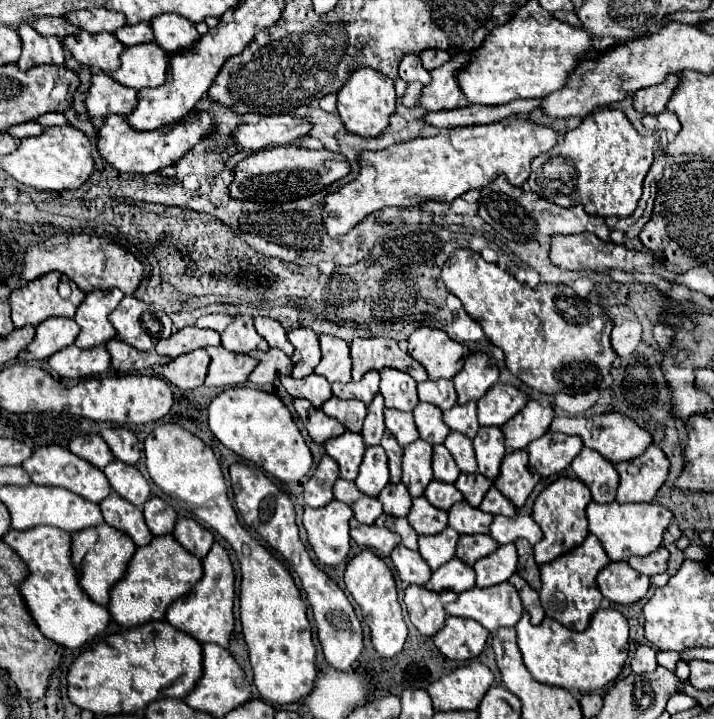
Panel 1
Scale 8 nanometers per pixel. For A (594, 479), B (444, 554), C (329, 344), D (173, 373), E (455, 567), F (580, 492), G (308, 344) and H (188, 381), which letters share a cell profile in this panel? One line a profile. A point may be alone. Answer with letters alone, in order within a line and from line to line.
A
B
C
D H
E
F
G

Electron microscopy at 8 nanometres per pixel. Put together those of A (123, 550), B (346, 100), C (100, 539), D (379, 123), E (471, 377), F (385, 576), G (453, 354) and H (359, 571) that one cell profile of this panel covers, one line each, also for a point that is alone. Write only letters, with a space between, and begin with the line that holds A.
A C
B D
E
F H
G

